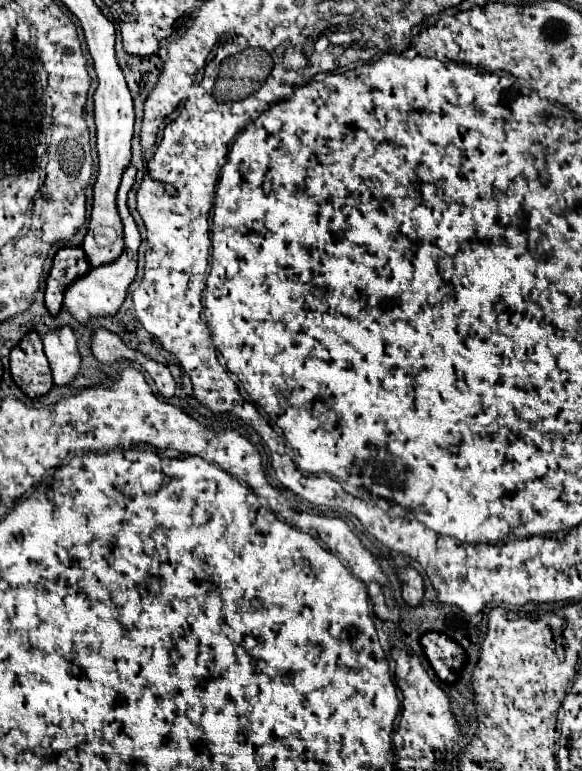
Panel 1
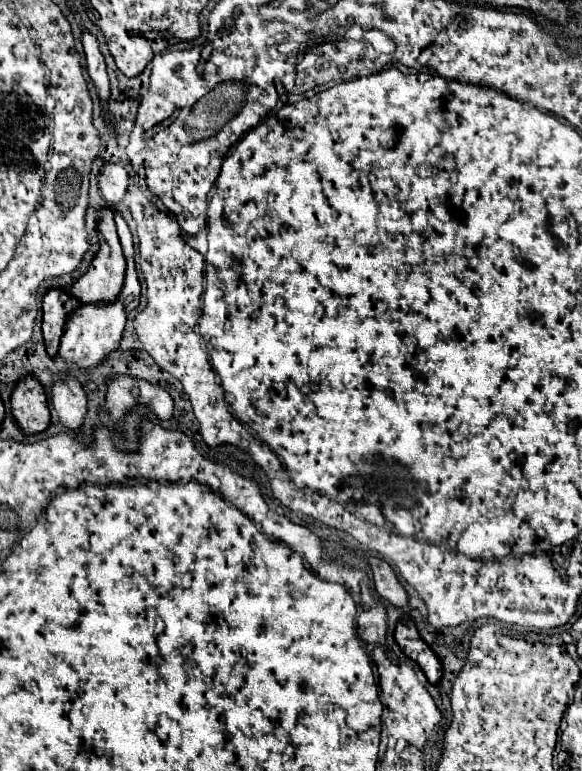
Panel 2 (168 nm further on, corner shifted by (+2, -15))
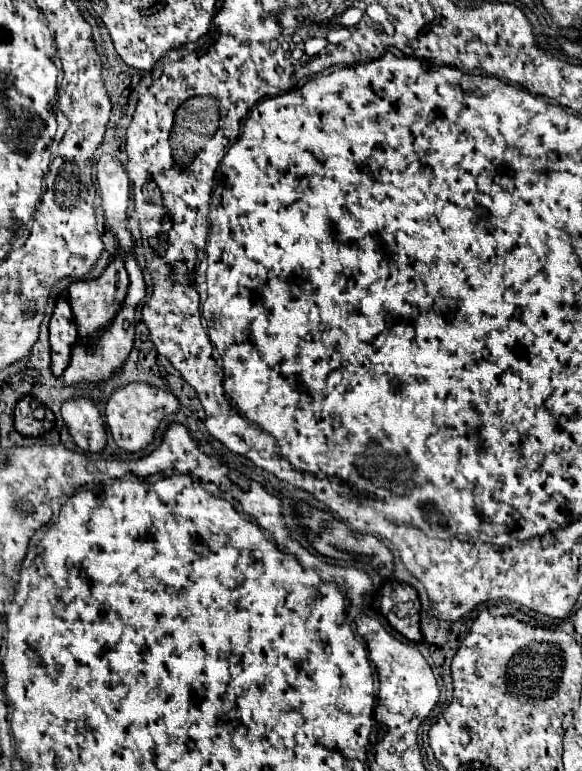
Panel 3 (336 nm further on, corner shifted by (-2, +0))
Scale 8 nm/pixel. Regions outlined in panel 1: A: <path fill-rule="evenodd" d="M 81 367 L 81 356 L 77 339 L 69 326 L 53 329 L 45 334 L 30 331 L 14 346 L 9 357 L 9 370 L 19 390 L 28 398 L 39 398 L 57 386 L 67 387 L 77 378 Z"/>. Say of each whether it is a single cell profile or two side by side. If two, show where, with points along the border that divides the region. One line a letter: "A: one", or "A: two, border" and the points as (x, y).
A: two, border (42, 334), (40, 337), (42, 351), (47, 359), (53, 385)

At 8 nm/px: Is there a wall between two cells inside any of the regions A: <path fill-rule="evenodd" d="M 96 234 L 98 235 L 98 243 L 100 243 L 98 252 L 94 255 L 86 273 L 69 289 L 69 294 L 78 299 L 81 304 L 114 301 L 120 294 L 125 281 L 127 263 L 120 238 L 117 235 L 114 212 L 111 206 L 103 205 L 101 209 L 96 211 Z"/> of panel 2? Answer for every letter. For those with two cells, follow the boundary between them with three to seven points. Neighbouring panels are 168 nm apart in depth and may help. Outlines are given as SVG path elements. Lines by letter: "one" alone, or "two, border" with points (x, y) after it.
A: one

